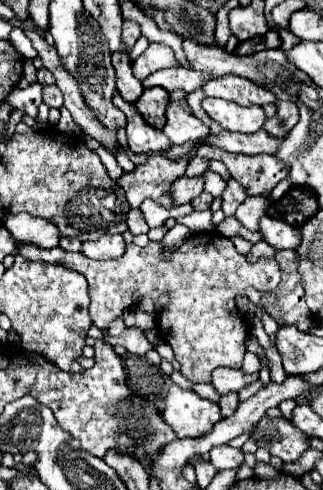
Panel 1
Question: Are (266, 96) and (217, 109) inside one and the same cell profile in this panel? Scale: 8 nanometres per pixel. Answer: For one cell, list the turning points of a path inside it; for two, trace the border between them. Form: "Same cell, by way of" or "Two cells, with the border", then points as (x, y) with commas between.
Two cells, with the border (207, 97), (222, 98), (223, 100), (235, 102), (235, 104), (240, 104), (241, 106), (246, 107), (254, 105), (259, 105), (263, 107)

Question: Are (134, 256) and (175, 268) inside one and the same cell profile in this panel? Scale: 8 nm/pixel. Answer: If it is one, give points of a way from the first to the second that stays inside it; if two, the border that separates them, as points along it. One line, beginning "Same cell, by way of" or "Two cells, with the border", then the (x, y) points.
Same cell, by way of (154, 268)

